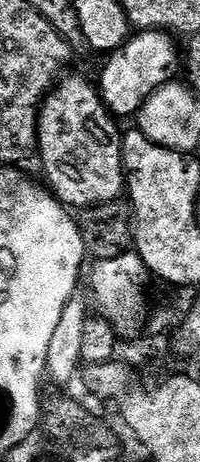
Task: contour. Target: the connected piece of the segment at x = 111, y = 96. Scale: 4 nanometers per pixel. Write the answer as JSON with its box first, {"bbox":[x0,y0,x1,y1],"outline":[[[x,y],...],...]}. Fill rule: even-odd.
{"bbox":[98,29,178,119],"outline":[[[161,29],[136,32],[118,50],[107,55],[108,63],[100,74],[98,95],[107,107],[109,115],[117,119],[131,119],[140,105],[160,86],[173,77],[172,69],[178,66],[178,46],[172,43],[173,37]]]}

